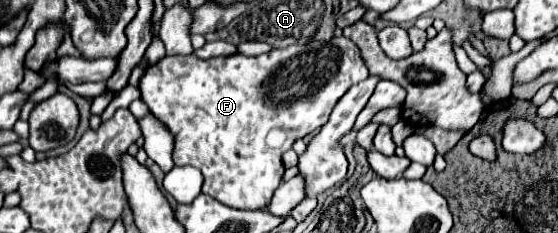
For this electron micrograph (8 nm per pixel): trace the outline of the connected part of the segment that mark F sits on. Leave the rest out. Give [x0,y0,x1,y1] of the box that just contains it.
[140,36,370,210]

